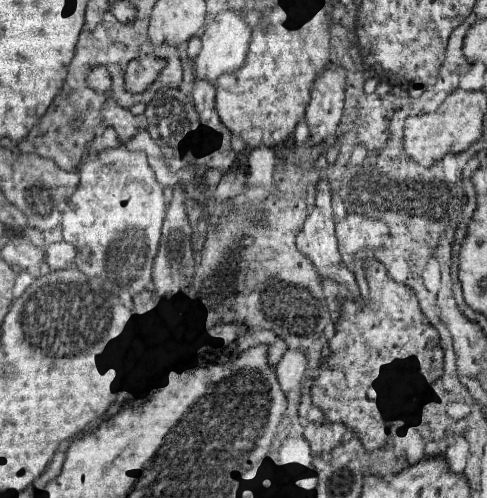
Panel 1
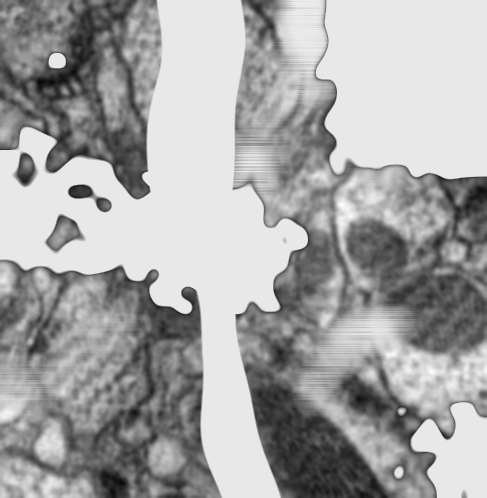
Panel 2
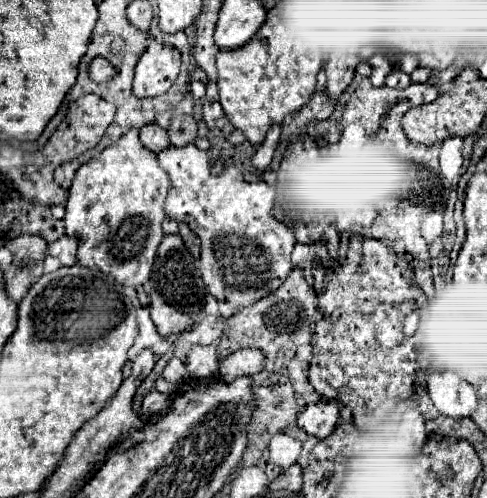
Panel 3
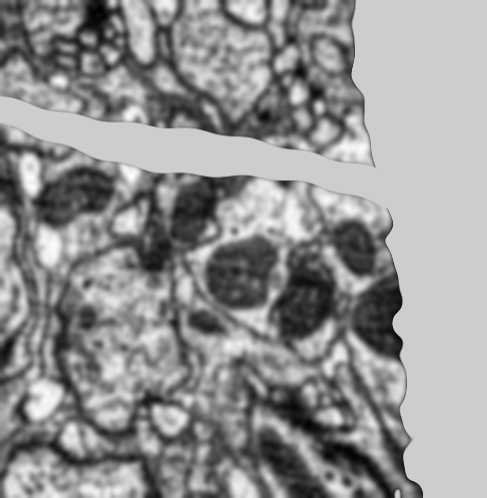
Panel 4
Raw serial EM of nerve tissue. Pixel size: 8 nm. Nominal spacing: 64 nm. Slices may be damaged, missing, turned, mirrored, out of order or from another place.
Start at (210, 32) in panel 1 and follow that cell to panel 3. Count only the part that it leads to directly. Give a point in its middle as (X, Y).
(242, 13)

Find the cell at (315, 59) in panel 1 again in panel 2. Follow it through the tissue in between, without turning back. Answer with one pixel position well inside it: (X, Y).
(259, 94)

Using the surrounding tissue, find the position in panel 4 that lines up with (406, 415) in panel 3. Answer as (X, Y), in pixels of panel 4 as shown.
(78, 429)

